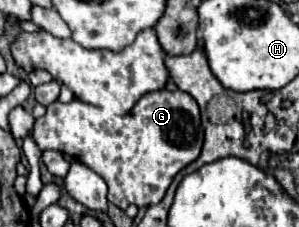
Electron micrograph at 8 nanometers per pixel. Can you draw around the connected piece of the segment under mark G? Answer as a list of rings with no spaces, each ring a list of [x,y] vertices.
[[[162,89],[162,91],[146,93],[134,105],[134,109],[122,117],[106,115],[106,111],[102,111],[100,107],[84,103],[80,99],[74,99],[68,105],[54,101],[52,105],[48,105],[46,115],[36,119],[32,137],[42,151],[54,149],[54,151],[66,153],[78,159],[80,163],[84,163],[86,167],[90,167],[92,171],[96,171],[108,185],[108,201],[120,209],[126,209],[128,205],[150,207],[164,199],[176,173],[182,171],[188,163],[192,163],[200,155],[202,141],[204,141],[204,129],[200,125],[198,105],[188,93]]]

